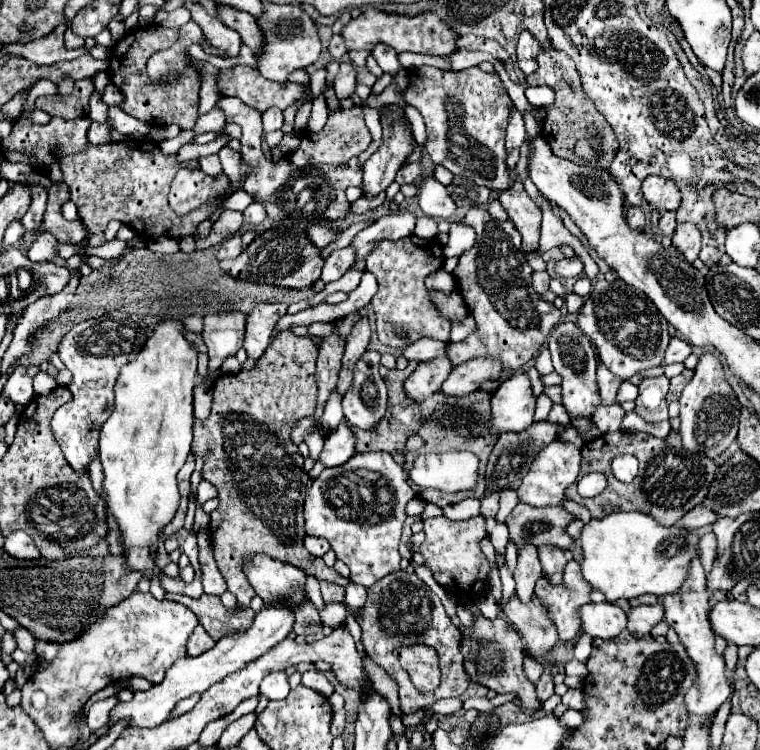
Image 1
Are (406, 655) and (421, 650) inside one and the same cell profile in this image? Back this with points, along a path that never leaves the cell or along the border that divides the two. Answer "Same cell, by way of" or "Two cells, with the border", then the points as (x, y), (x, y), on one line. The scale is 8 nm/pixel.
Same cell, by way of (409, 657)

